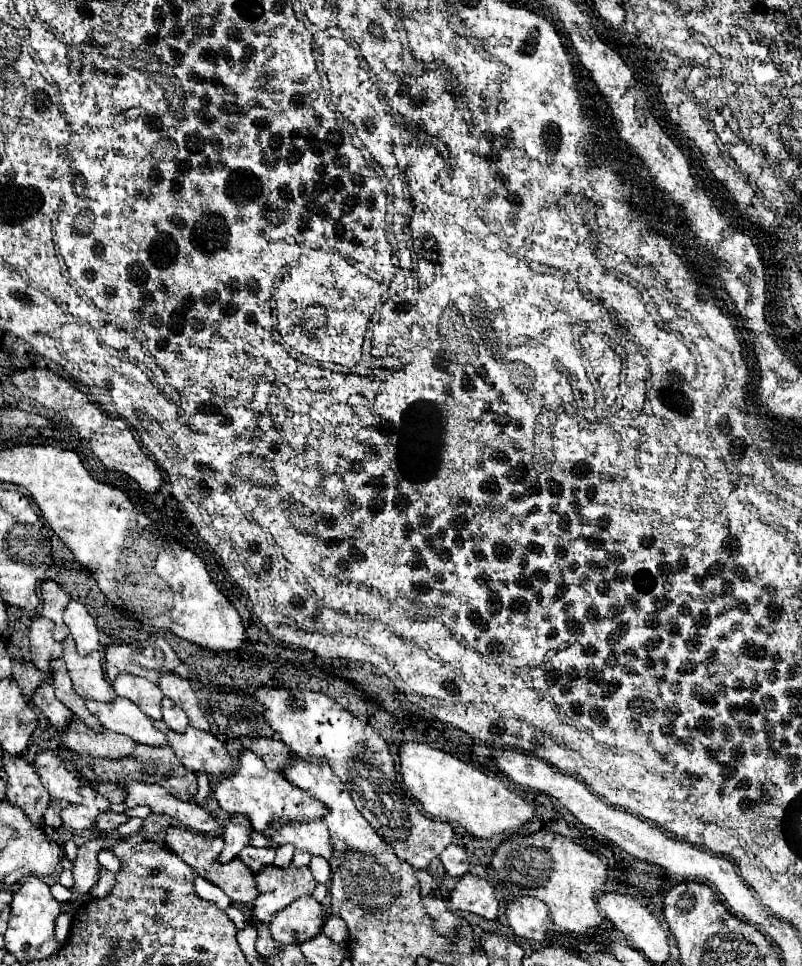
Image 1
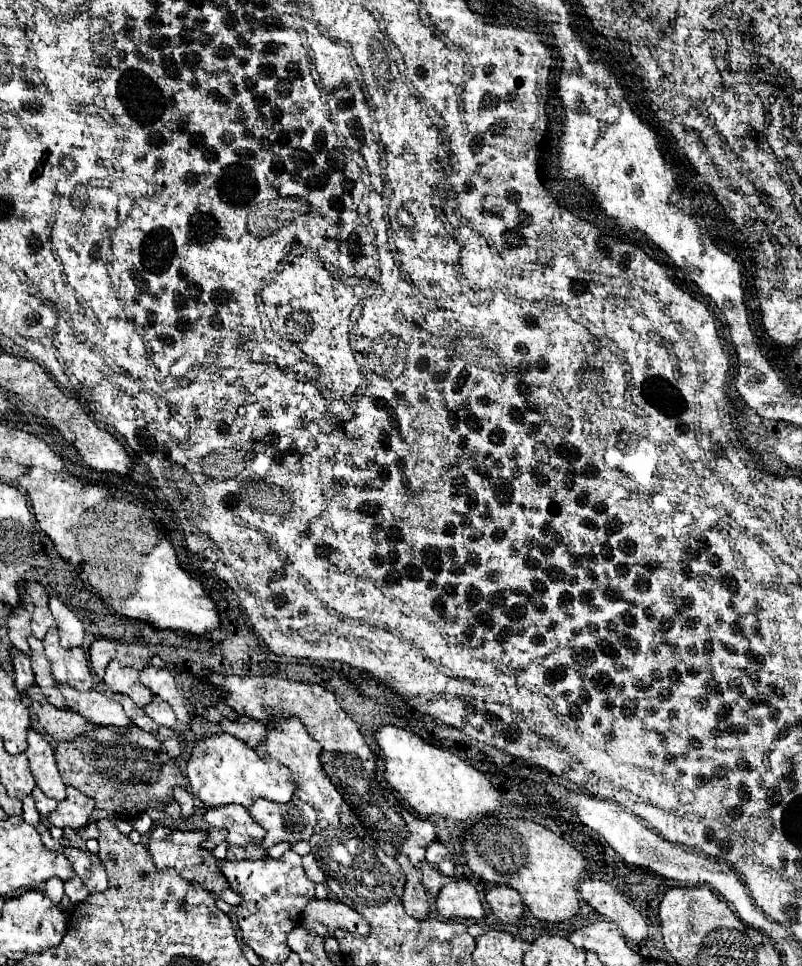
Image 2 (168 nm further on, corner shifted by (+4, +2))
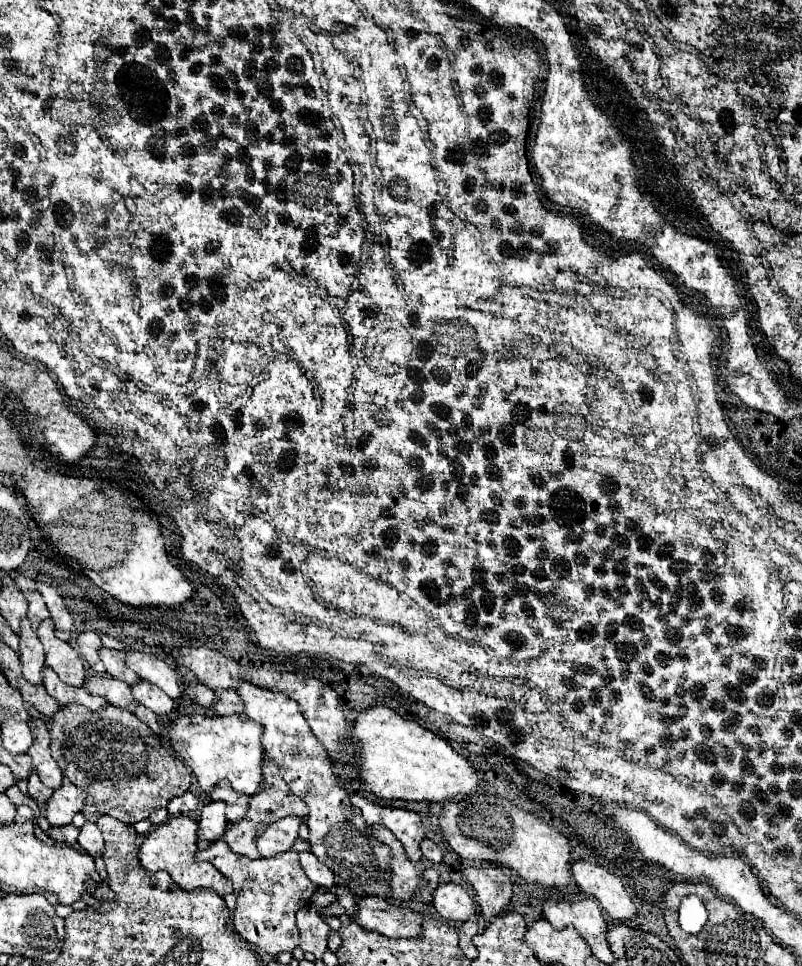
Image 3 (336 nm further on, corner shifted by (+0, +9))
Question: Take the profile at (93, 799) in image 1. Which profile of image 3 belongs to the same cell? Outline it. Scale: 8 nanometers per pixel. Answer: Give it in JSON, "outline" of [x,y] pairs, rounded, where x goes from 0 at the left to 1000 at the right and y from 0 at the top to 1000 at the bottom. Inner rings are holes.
{"outline":[[[79,806],[76,817],[71,817],[66,821],[66,825],[59,829],[59,850],[66,856],[76,856],[76,854],[86,854],[91,844],[101,840],[101,835],[106,833],[108,821],[101,815],[94,815],[89,808]]]}

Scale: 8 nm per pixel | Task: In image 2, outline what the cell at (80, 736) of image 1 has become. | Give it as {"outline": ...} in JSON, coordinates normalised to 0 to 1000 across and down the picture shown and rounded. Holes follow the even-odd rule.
{"outline":[[[39,710],[31,714],[31,720],[36,723],[39,733],[46,739],[49,749],[56,754],[56,758],[69,766],[94,766],[101,760],[108,760],[113,749],[96,737],[89,735],[71,735],[69,731],[61,731],[56,727],[51,714],[46,710]]]}

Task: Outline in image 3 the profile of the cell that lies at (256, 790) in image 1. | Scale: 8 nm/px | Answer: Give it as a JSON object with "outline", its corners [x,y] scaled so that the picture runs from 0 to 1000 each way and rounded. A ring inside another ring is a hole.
{"outline":[[[226,740],[213,746],[208,753],[211,769],[226,786],[241,796],[248,815],[256,821],[263,821],[273,808],[286,806],[296,821],[318,823],[328,817],[328,788],[330,775],[325,769],[328,757],[325,751],[308,744],[308,740],[288,742],[256,742],[256,740]]]}

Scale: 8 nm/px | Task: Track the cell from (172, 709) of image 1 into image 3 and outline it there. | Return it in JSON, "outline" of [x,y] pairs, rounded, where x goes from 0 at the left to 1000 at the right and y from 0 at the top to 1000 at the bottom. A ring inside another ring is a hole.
{"outline":[[[186,705],[171,707],[171,711],[163,711],[163,715],[166,715],[168,724],[171,724],[176,730],[181,730],[183,734],[188,734],[188,736],[191,736],[193,740],[198,740],[198,742],[211,740],[211,738],[216,736],[216,732],[218,732],[218,726],[211,724],[196,709],[191,709],[191,707],[186,707]]]}

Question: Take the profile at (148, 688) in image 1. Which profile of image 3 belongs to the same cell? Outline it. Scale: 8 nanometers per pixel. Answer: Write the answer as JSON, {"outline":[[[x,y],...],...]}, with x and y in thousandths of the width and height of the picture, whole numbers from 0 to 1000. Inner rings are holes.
{"outline":[[[126,670],[123,678],[126,678],[128,686],[131,686],[133,697],[136,697],[141,703],[151,703],[151,705],[156,705],[158,709],[168,709],[168,707],[176,705],[173,699],[158,690],[158,686],[156,686],[156,674]]]}

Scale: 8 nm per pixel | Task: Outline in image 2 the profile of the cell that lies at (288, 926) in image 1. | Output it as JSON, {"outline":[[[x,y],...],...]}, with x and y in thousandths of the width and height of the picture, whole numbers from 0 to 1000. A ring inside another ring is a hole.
{"outline":[[[393,930],[390,934],[385,934],[378,942],[375,957],[388,965],[398,967],[400,971],[415,969],[420,961],[440,967],[450,967],[450,969],[460,967],[460,954],[448,944],[443,944],[433,936],[415,930],[408,930],[408,932]]]}

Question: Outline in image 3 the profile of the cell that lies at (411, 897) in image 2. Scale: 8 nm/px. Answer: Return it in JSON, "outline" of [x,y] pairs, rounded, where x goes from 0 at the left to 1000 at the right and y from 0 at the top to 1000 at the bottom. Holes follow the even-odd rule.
{"outline":[[[463,854],[463,862],[480,875],[488,877],[490,887],[488,887],[488,916],[490,916],[490,931],[495,933],[510,933],[520,920],[522,920],[522,906],[517,895],[512,893],[512,889],[507,887],[502,875],[498,873],[498,869],[493,869],[483,856],[478,854]]]}

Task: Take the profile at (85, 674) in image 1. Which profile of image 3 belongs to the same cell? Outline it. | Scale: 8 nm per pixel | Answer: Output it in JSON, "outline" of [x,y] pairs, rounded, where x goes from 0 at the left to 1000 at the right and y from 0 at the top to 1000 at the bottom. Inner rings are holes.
{"outline":[[[56,641],[46,651],[46,657],[56,670],[56,686],[76,701],[76,705],[91,711],[103,711],[106,684],[91,668],[69,659],[66,641]]]}

